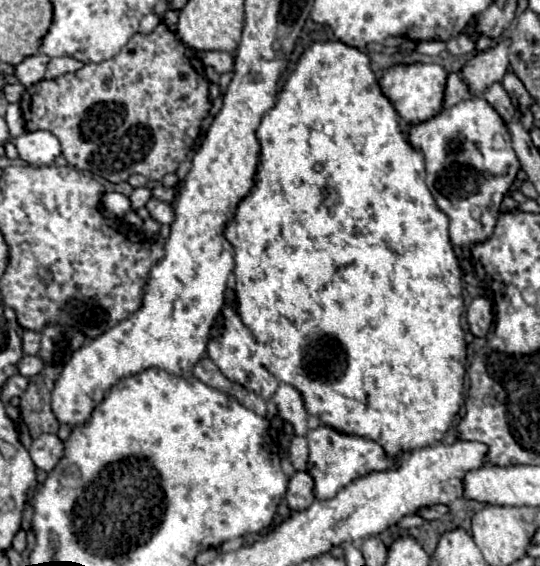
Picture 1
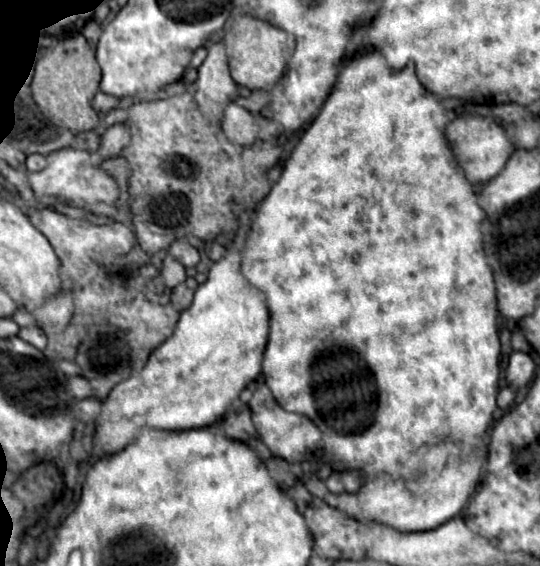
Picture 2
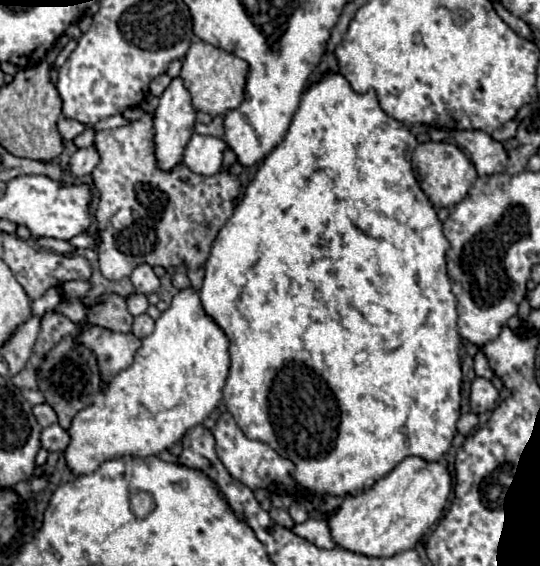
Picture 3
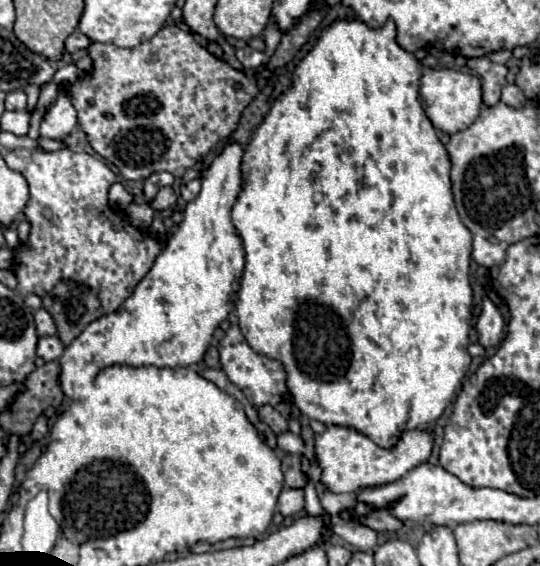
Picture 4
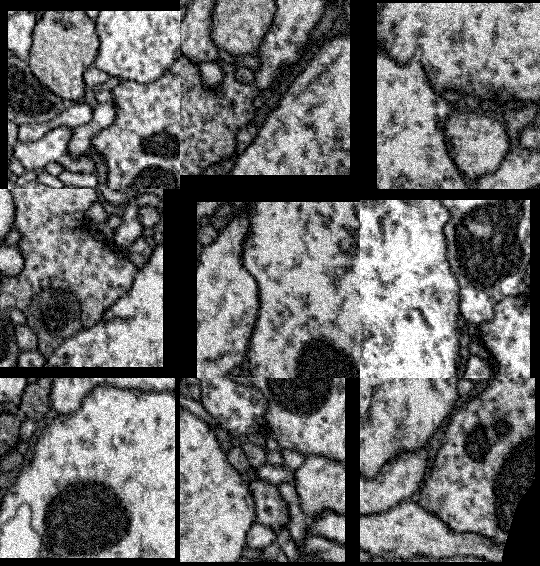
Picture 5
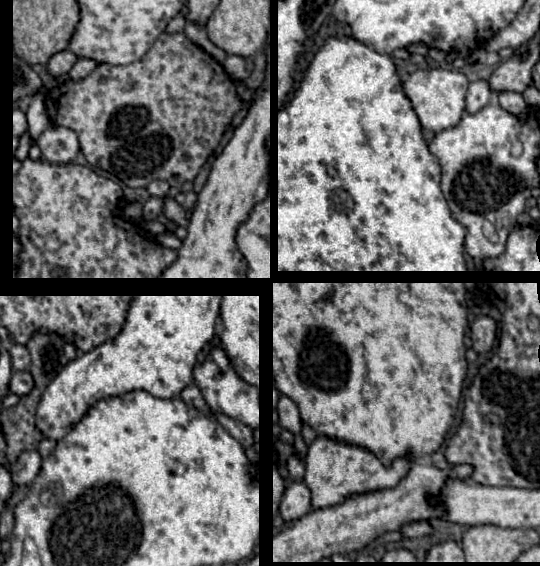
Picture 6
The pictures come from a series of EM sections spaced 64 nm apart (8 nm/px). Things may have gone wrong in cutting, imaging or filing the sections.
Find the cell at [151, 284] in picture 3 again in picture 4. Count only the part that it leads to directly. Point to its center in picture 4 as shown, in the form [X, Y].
[166, 197]

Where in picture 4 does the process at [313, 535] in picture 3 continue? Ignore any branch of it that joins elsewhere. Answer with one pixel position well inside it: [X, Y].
[290, 443]

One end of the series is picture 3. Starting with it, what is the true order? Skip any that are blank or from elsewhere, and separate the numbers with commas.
3, 2, 5, 4, 6, 1

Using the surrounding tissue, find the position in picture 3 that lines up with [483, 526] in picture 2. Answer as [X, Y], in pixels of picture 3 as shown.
[444, 553]

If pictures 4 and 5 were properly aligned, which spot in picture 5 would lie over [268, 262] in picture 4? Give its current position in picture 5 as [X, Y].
[282, 308]

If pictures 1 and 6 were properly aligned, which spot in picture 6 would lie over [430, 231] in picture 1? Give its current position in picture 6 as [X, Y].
[441, 241]

